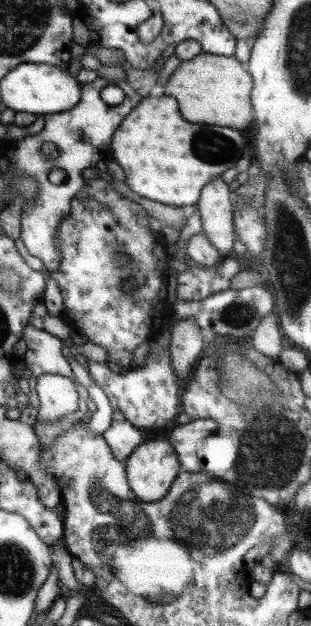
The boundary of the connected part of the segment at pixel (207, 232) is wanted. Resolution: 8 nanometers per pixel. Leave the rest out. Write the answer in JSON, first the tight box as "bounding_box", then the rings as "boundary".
{"bounding_box":[198,176,235,257],"boundary":[[[221,176],[211,178],[203,185],[198,202],[203,235],[216,250],[226,257],[232,255],[231,245],[235,237],[232,226],[232,201],[229,187]]]}

